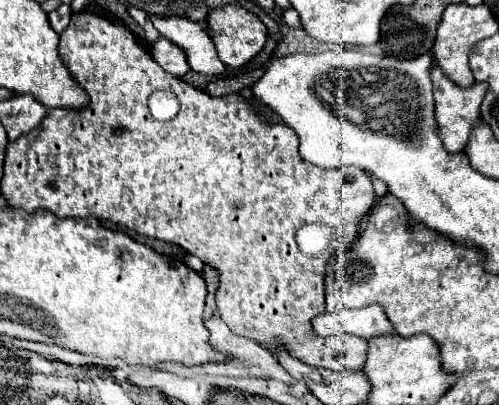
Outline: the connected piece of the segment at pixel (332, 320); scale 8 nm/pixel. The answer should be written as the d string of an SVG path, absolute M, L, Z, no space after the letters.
M367 305L361 309L337 309L333 313L323 313L313 319L313 327L321 337L333 337L333 339L353 339L353 335L359 335L363 339L381 337L395 333L393 325L385 317L383 309L379 305Z

